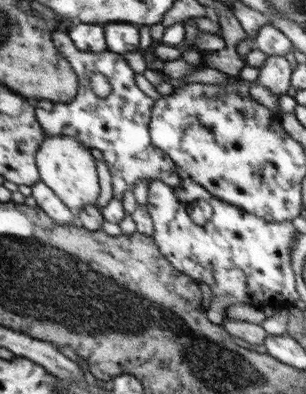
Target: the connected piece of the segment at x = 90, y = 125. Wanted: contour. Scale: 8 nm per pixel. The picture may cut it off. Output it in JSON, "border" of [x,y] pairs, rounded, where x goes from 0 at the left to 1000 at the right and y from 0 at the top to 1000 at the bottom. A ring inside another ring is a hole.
{"border":[[[173,84],[173,109],[199,119],[199,140],[239,160],[239,180],[252,180],[252,201],[265,201],[265,231],[252,251],[219,261],[173,261],[157,254],[118,254],[108,269],[114,297],[144,330],[147,348],[219,343],[252,353],[278,373],[317,378],[350,419],[366,477],[366,500],[395,508],[408,485],[435,485],[448,454],[474,454],[480,464],[520,454],[572,475],[592,464],[592,439],[575,419],[523,376],[500,371],[493,355],[493,249],[467,241],[435,206],[435,178],[418,155],[356,129],[330,135],[271,135],[252,129],[212,84]],[[297,185],[330,185],[363,228],[343,246],[317,246],[297,226]]]}

